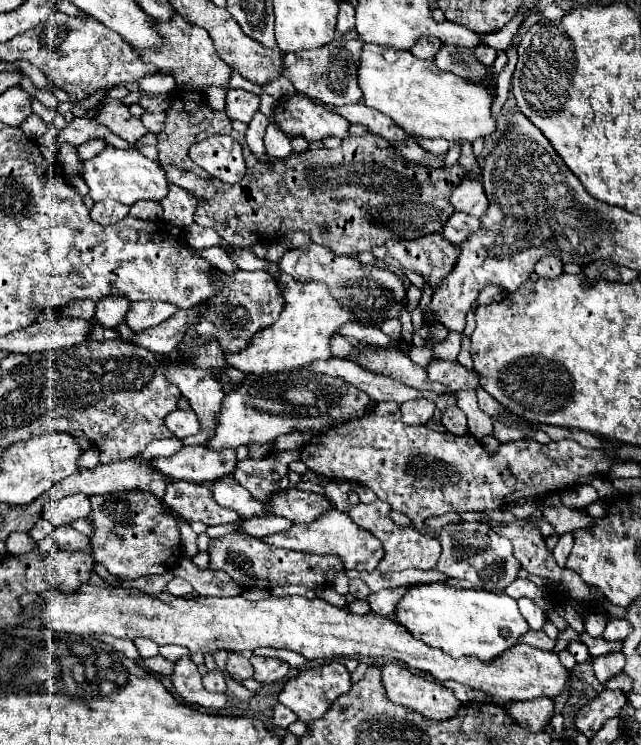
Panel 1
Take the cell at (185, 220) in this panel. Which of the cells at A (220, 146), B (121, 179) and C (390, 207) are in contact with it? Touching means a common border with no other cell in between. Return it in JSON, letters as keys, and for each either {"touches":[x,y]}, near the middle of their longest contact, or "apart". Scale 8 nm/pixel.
{"A":"apart","B":{"touches":[166,193]},"C":{"touches":[191,194]}}

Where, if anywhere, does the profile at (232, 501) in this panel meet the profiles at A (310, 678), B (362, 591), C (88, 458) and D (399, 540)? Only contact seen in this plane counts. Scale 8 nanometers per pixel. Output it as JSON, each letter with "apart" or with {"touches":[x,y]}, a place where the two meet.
{"A":"apart","B":"apart","C":"apart","D":"apart"}

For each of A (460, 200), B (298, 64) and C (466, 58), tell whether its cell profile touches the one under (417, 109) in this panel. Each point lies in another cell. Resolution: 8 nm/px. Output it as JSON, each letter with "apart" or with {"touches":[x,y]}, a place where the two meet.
{"A":"apart","B":{"touches":[357,74]},"C":{"touches":[458,74]}}

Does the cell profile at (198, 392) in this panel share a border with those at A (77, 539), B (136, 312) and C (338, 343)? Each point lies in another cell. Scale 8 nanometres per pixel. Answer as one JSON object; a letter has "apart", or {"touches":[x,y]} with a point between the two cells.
{"A":"apart","B":"apart","C":"apart"}

